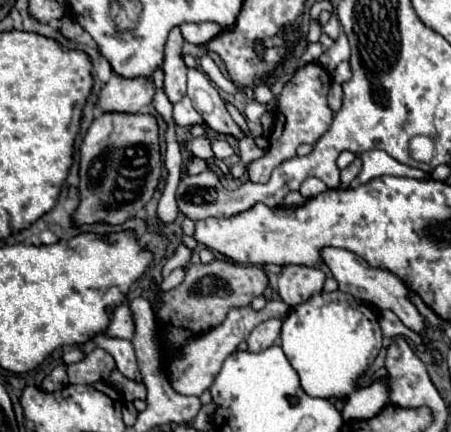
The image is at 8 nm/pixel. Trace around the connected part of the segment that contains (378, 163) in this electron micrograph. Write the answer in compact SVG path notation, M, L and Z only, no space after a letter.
M379 149L365 151L361 155L361 161L363 161L363 169L351 181L353 189L371 181L371 179L375 179L375 177L381 177L381 175L397 175L397 177L413 177L413 179L427 179L429 177L425 171L403 165L403 163L395 161L393 157L389 157L385 151L379 151Z

